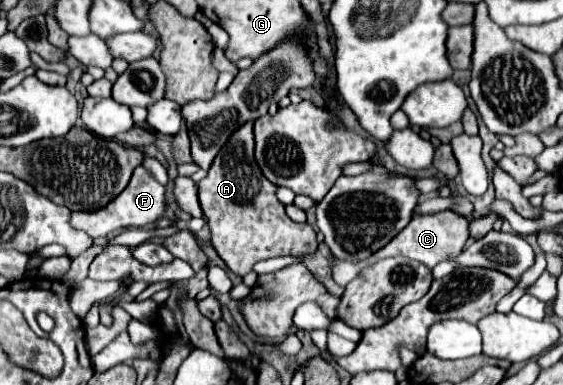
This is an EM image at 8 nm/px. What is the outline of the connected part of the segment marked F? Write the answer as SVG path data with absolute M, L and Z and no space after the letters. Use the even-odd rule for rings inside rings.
M139 165L131 177L129 187L125 187L123 195L115 199L115 203L109 203L103 207L103 211L91 211L91 213L73 213L71 215L71 225L75 229L83 229L89 233L93 239L97 237L107 237L113 231L121 231L127 227L145 227L149 223L155 223L159 217L163 217L167 209L167 199L165 199L165 187L143 167Z

